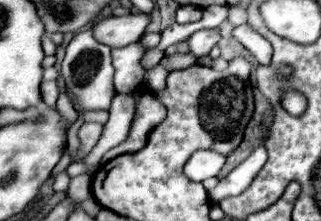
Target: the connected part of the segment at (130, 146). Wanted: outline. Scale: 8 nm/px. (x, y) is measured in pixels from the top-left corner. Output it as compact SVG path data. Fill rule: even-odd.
M141 85L135 91L135 99L137 99L137 115L135 115L135 123L129 131L129 137L121 145L109 149L103 155L103 163L111 161L117 155L135 153L135 151L143 149L147 139L149 139L149 133L167 117L165 105L145 85Z

